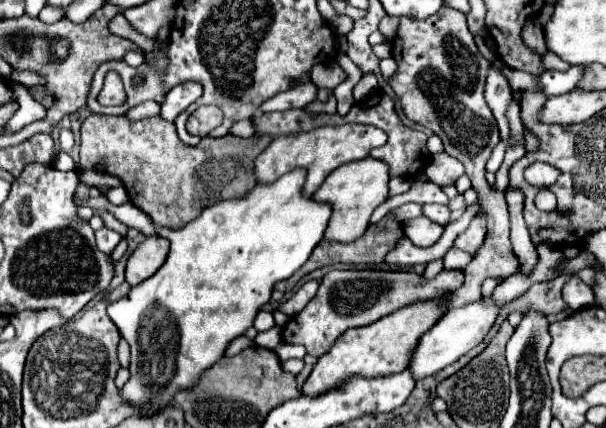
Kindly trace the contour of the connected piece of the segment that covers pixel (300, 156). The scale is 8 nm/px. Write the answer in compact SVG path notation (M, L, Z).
M354 122L352 124L340 124L340 126L320 126L320 128L310 130L310 132L298 132L298 134L278 136L256 158L254 174L256 174L258 182L268 184L268 182L274 182L274 178L280 178L282 174L286 174L288 170L308 168L304 194L310 196L310 194L314 194L320 188L320 184L324 182L324 178L332 170L336 170L338 166L342 166L346 162L366 158L372 148L384 146L386 140L388 140L388 136L380 128L368 126L368 124L354 124Z

